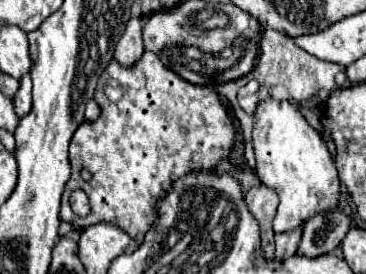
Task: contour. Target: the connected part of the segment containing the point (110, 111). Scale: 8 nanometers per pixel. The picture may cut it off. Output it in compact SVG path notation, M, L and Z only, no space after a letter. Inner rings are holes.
M145 51L131 67L123 67L111 59L99 77L93 99L101 107L101 115L93 123L79 125L71 137L71 179L63 191L59 219L79 229L105 221L141 243L155 221L153 207L171 187L173 179L195 169L215 169L229 155L235 143L235 129L213 89L181 79L151 51ZM107 79L119 81L123 89L123 97L117 103L111 103L103 93ZM81 167L91 171L91 181L79 177ZM75 189L83 189L89 197L91 213L87 217L75 215L69 207L69 195Z

